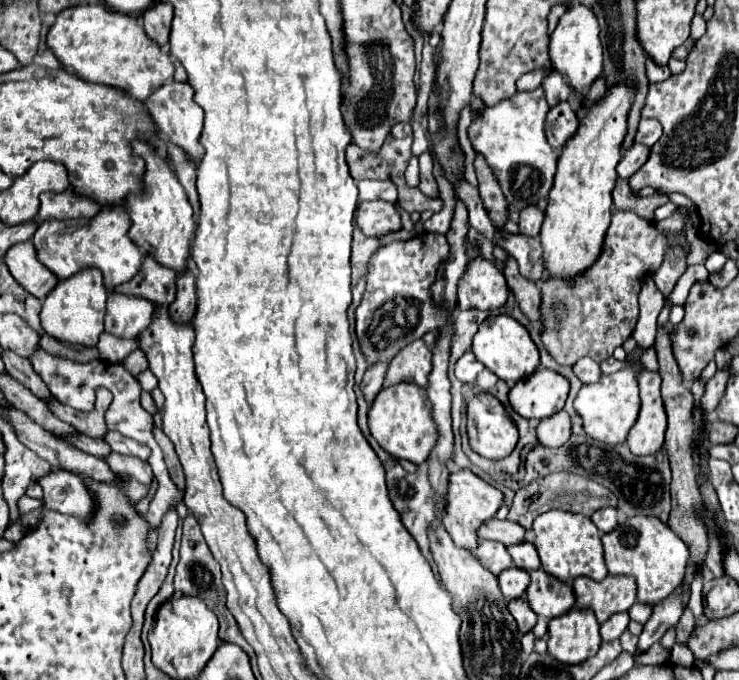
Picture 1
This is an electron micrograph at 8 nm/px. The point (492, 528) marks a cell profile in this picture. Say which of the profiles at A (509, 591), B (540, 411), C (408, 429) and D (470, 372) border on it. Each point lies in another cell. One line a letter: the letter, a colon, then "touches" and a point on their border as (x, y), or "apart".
A: apart
B: apart
C: apart
D: apart

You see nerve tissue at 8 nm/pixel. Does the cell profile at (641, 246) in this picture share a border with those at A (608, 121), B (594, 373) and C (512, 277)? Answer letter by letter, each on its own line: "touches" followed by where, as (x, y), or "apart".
A: touches (601, 246)
B: touches (584, 357)
C: touches (540, 306)

